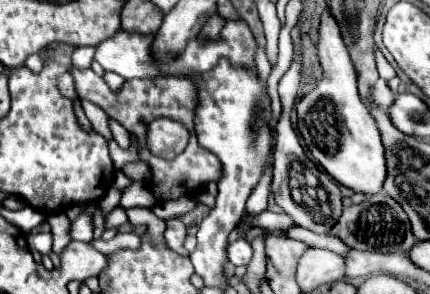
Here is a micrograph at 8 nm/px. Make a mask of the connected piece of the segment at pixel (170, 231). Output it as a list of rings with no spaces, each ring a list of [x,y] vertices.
[[[180,219],[166,220],[164,238],[167,246],[175,251],[175,253],[179,253],[179,255],[189,255],[187,249],[183,247],[183,241],[185,241],[185,225],[181,223]]]

